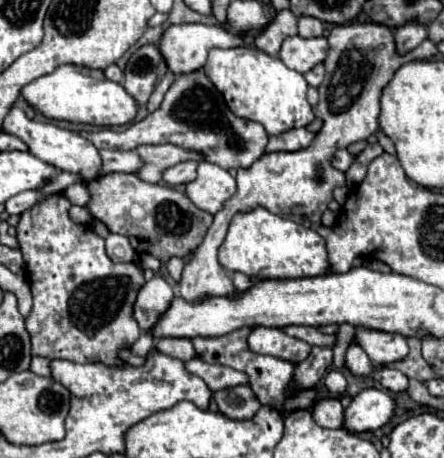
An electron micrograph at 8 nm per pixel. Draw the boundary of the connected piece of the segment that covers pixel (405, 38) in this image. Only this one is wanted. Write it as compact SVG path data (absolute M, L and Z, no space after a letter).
M407 23L401 25L399 29L395 29L395 47L399 55L405 55L409 51L413 51L417 45L421 45L421 41L427 37L427 27L419 25L419 23Z

